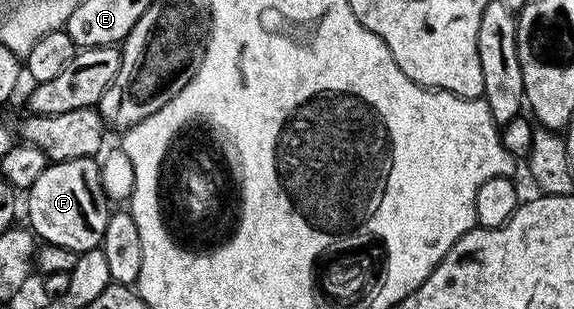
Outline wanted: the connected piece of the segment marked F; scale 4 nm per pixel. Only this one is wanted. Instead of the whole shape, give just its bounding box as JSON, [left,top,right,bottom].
[26,156,109,254]

